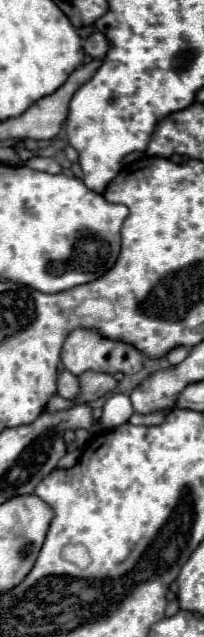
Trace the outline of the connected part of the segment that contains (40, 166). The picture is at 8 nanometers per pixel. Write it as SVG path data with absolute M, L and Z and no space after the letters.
M32 158L26 164L34 170L42 170L42 172L48 172L48 174L60 174L62 172L62 166L54 158Z

